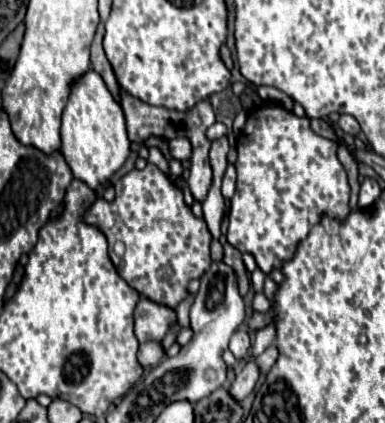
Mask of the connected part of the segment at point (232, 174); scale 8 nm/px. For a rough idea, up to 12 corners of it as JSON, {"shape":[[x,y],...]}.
{"shape":[[228,165],[222,181],[224,199],[230,199],[236,189],[236,169]]}

